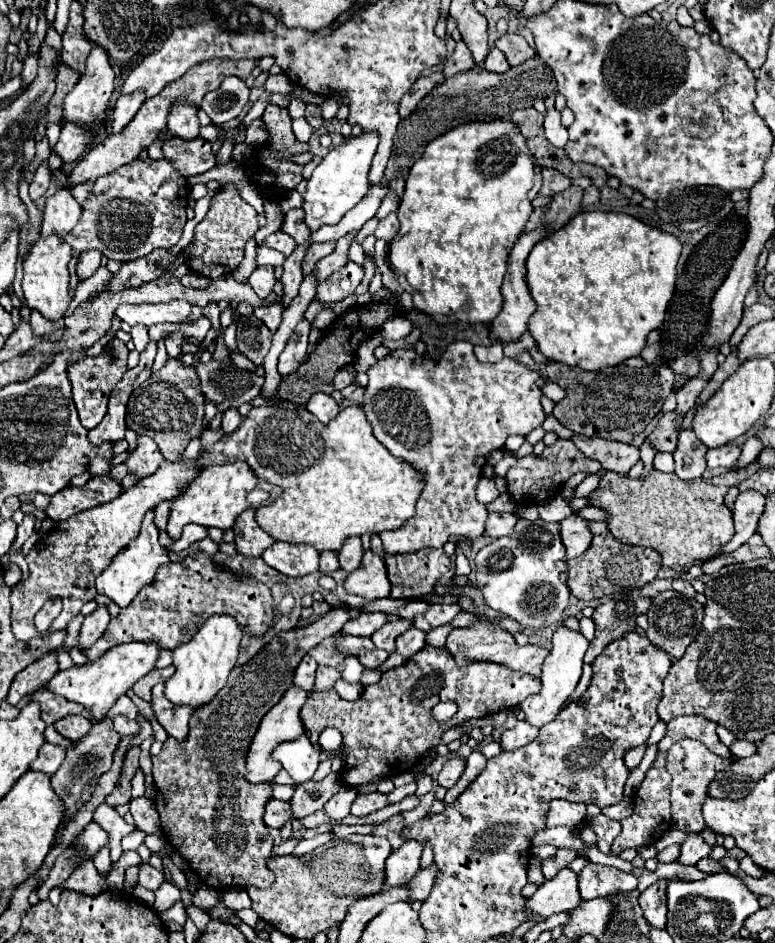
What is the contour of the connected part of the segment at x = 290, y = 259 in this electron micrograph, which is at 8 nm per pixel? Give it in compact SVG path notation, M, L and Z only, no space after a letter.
M309 244L297 246L297 248L293 250L293 254L287 256L287 260L285 260L285 264L283 264L285 272L283 272L283 276L281 276L281 284L283 284L283 298L281 298L281 302L285 304L285 308L287 308L287 304L293 300L293 296L297 296L299 284L301 284L301 280L303 280L301 262L303 262L303 256L305 256L307 246L309 246Z

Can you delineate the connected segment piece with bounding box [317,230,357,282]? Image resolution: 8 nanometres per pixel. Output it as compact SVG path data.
M353 230L351 234L347 234L347 236L343 236L341 240L337 240L337 248L329 254L329 256L325 256L323 260L319 260L317 262L317 270L319 270L319 282L321 280L327 280L333 272L337 272L341 266L345 266L347 262L349 262L349 246L351 246L351 242L353 242L353 238L357 236L357 232Z

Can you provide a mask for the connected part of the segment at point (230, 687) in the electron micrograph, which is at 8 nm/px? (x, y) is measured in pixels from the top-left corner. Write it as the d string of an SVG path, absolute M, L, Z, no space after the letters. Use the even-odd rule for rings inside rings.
M347 604L331 608L325 616L321 616L317 622L295 628L289 632L279 632L277 638L273 638L253 660L249 660L245 666L233 668L227 680L227 686L215 696L213 702L193 712L189 720L189 736L179 742L173 738L167 738L163 742L163 750L159 756L153 758L153 778L155 778L155 808L161 816L161 832L167 838L169 844L189 862L191 870L199 876L201 882L205 882L211 888L269 888L275 880L273 872L267 868L267 860L271 858L273 840L267 832L267 826L263 824L263 812L265 804L271 798L271 784L249 784L243 778L245 772L245 758L249 744L259 728L259 722L263 720L265 712L273 708L283 692L293 684L293 672L301 658L315 648L323 638L339 634L341 626L349 620Z

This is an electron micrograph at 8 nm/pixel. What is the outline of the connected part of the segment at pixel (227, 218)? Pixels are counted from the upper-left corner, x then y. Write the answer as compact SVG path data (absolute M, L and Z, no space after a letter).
M223 184L219 192L211 200L211 208L207 216L195 226L193 240L183 250L187 268L191 272L197 272L205 278L219 278L223 274L231 274L237 270L237 266L243 260L243 248L245 242L257 232L257 212L253 206L249 206L237 192L233 184Z

